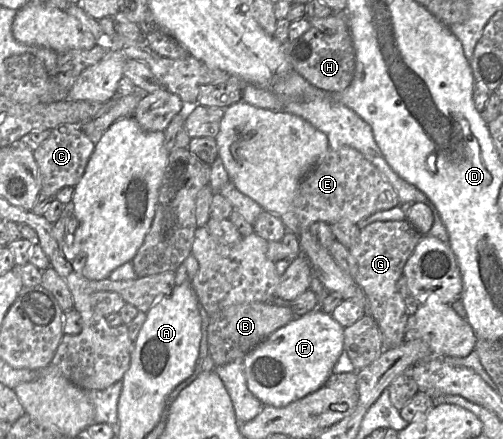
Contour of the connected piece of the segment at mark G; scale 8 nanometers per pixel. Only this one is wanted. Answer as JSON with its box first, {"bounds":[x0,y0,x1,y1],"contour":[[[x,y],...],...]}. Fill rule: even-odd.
{"bounds":[348,220,421,351],"contour":[[[408,220],[376,221],[362,228],[358,242],[348,248],[357,265],[353,279],[369,300],[370,315],[378,323],[382,334],[383,351],[394,348],[405,340],[409,315],[396,284],[421,237],[421,233]]]}

